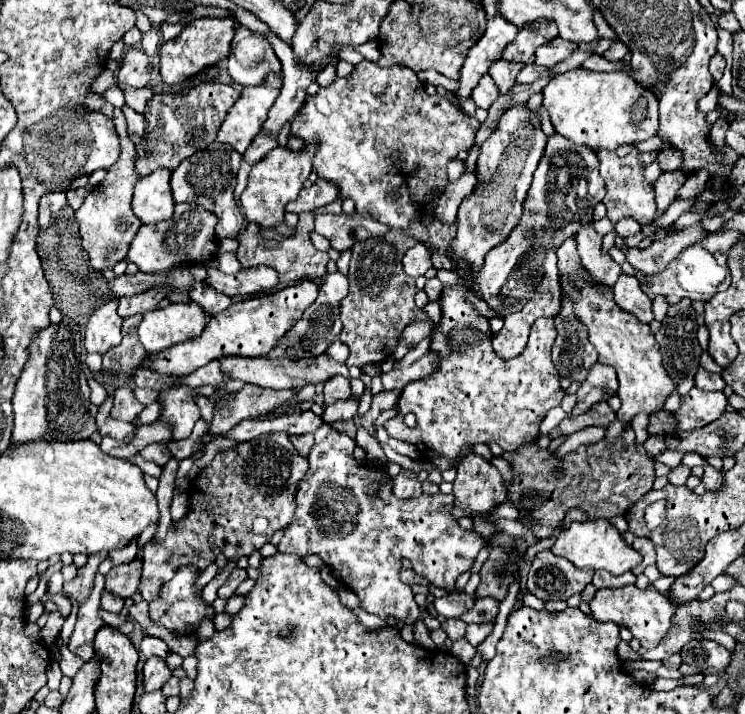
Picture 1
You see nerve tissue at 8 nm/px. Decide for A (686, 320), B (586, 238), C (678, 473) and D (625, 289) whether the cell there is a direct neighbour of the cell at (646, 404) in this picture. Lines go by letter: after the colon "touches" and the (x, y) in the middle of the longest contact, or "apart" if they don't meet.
A: touches (663, 363)
B: touches (595, 284)
C: apart
D: touches (627, 311)

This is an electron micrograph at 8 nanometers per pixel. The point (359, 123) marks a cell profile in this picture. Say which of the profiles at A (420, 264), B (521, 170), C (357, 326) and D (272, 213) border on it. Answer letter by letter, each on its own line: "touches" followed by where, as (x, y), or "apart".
A: touches (424, 245)
B: touches (452, 241)
C: touches (406, 233)
D: touches (313, 154)

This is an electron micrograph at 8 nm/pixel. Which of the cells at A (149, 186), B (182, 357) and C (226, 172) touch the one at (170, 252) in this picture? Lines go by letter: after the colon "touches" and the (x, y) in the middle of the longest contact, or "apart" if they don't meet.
A: touches (163, 219)
B: apart
C: touches (207, 210)

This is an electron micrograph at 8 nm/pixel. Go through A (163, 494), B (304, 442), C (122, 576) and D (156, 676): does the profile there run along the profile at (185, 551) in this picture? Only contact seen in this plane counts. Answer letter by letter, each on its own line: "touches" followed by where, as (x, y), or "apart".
A: touches (165, 537)
B: touches (295, 449)
C: touches (140, 572)
D: apart

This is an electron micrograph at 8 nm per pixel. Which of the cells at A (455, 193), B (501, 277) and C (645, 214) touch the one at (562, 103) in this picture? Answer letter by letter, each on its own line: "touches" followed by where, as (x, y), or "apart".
A: apart
B: touches (574, 142)
C: touches (615, 149)

